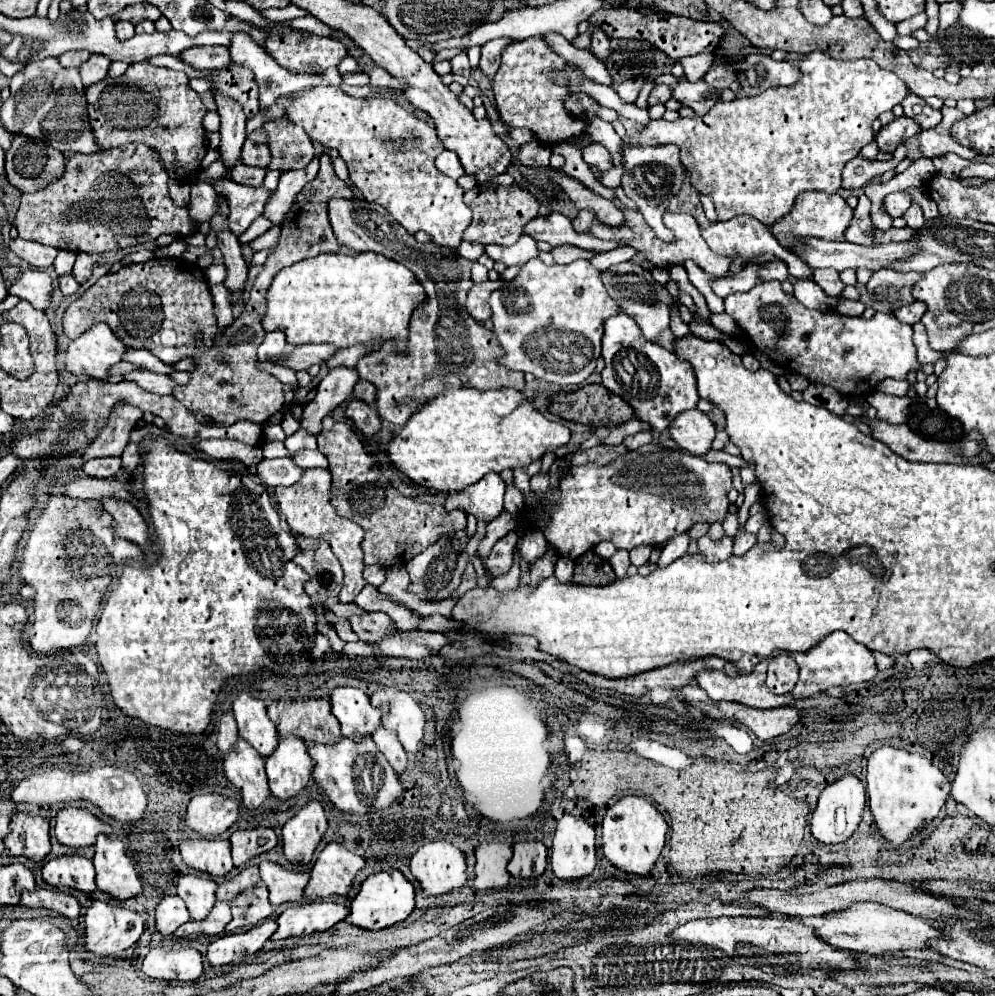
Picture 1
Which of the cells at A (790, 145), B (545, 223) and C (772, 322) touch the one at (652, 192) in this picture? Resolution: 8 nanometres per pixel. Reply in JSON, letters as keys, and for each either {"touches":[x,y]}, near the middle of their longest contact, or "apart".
{"A":{"touches":[659,145]},"B":"apart","C":"apart"}

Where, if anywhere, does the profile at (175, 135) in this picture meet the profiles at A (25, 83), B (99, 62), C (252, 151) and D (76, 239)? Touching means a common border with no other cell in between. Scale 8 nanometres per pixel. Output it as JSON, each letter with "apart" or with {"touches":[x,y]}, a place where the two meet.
{"A":{"touches":[89,120]},"B":{"touches":[97,81]},"C":"apart","D":{"touches":[146,145]}}

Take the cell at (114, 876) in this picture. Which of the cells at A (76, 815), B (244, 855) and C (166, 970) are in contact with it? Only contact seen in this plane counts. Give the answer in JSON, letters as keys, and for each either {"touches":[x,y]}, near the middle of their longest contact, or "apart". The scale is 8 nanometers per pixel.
{"A":{"touches":[99,835]},"B":"apart","C":"apart"}

